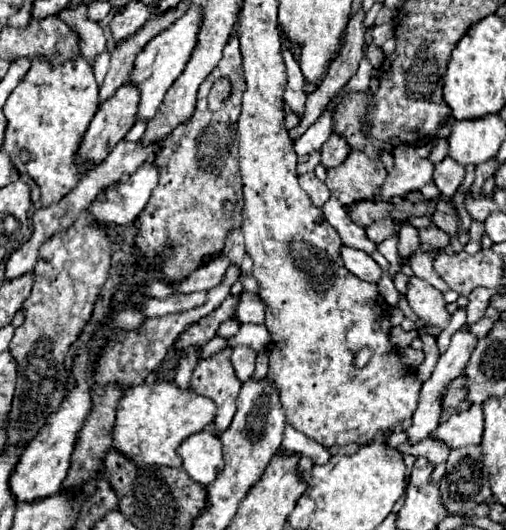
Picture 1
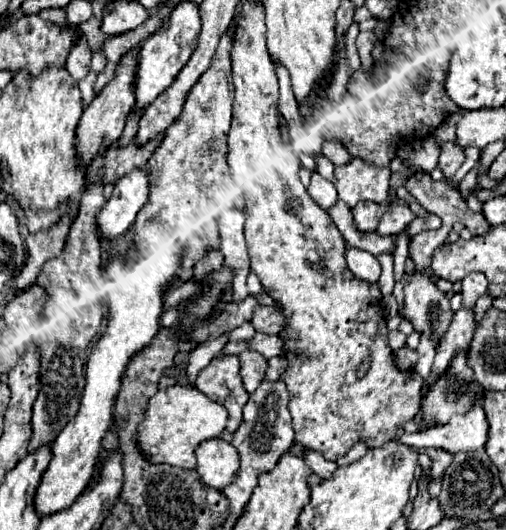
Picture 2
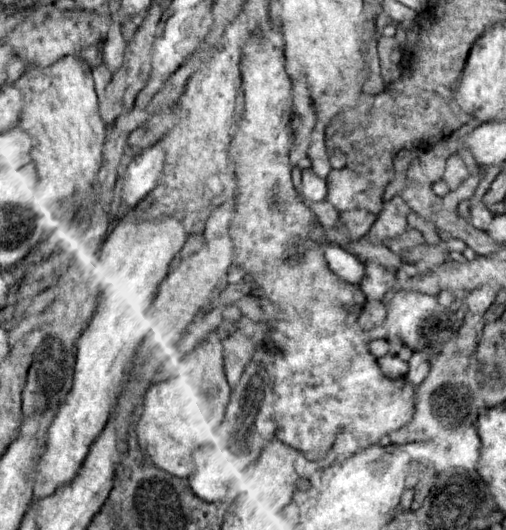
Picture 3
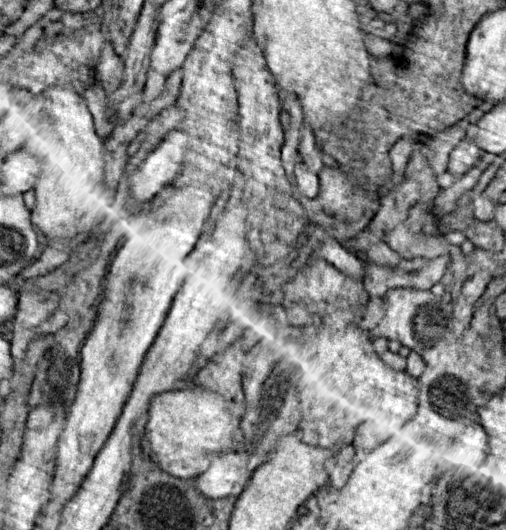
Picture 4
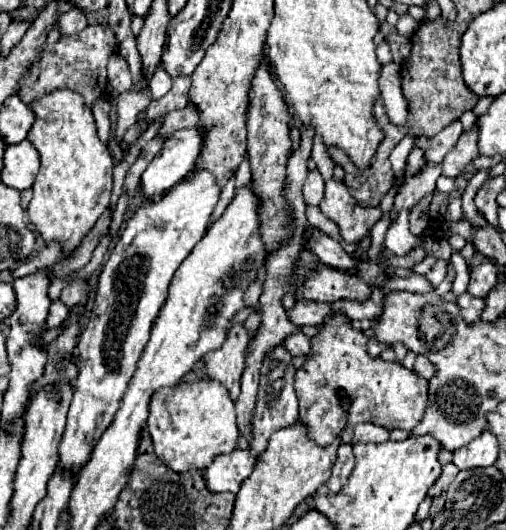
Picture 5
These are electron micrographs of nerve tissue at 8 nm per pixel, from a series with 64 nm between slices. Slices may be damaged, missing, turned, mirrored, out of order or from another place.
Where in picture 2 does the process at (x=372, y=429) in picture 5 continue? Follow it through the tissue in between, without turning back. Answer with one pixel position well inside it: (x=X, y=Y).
(x=358, y=451)

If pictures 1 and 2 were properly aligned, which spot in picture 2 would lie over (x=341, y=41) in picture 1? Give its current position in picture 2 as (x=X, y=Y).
(x=323, y=43)

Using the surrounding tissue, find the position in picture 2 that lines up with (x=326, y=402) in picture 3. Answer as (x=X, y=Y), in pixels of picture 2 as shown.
(x=348, y=401)

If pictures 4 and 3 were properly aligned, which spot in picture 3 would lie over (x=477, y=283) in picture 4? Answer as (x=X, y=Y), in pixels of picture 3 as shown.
(x=486, y=291)

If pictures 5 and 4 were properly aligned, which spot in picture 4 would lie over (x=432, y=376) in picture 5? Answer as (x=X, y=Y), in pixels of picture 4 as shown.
(x=425, y=373)

